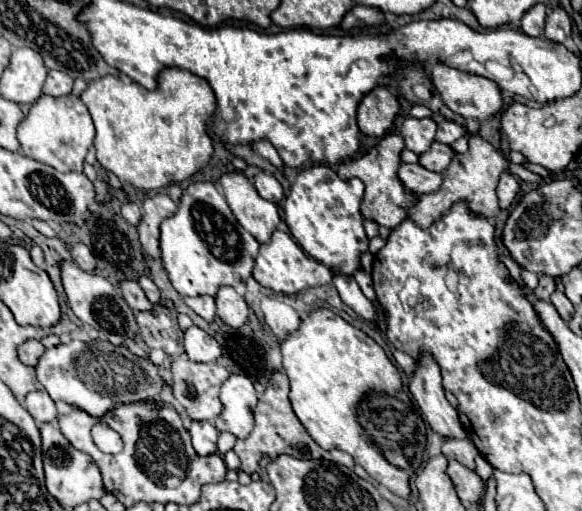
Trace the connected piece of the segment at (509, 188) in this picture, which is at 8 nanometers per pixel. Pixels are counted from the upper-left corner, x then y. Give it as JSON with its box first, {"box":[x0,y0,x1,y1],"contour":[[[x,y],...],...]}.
{"box":[496,174,518,208],"contour":[[[502,174],[500,176],[500,182],[498,182],[498,188],[496,188],[496,194],[498,194],[498,204],[500,208],[510,208],[510,204],[514,202],[516,194],[518,194],[518,180],[512,176],[512,174]]]}

